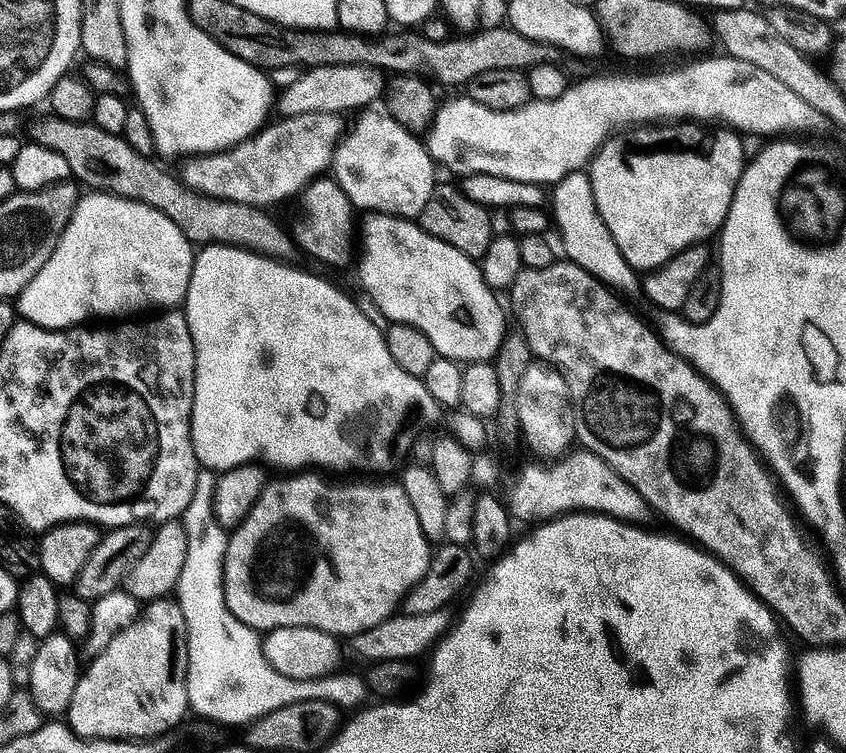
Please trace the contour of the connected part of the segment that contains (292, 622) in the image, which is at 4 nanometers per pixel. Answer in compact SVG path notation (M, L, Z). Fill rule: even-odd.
M308 470L281 477L264 487L254 510L228 541L224 597L234 618L261 634L283 628L313 628L337 638L351 638L391 620L401 611L410 590L426 578L434 551L403 486L331 484L323 475Z

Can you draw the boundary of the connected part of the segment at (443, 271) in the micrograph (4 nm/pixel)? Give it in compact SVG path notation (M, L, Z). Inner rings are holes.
M372 214L367 217L368 221L362 224L362 251L358 256L358 268L360 264L360 280L364 283L366 291L372 295L372 300L376 303L376 308L385 316L385 321L393 324L409 324L418 330L422 330L422 334L426 334L426 338L430 338L430 342L434 346L437 357L444 357L447 360L455 360L461 365L483 364L485 362L495 361L497 354L500 352L500 345L504 343L506 335L506 327L504 328L504 312L500 309L500 304L496 301L497 293L488 287L484 281L484 275L481 272L481 265L477 261L472 260L466 254L462 254L462 250L458 250L454 246L450 246L446 242L442 242L436 236L433 236L427 227L421 226L419 223L413 222L408 218L399 216L385 216L383 214Z

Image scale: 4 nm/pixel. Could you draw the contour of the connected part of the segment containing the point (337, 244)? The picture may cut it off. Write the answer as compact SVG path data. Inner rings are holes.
M332 178L314 180L304 189L303 200L304 209L301 210L296 225L291 225L290 228L297 249L328 268L348 268L351 264L353 267L358 256L358 212L352 207L342 186Z

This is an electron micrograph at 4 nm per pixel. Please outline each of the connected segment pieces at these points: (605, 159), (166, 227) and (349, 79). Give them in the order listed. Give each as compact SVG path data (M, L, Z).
M684 122L679 126L657 127L655 129L655 131L657 130L656 133L652 133L652 130L632 130L627 134L616 134L604 141L600 151L597 152L596 157L591 162L590 175L592 177L592 189L594 190L594 202L598 202L598 214L602 214L602 222L606 222L614 242L618 242L618 250L622 250L626 262L630 262L630 266L641 274L654 272L657 268L661 268L663 264L669 264L675 256L682 254L688 248L711 241L711 236L712 239L719 237L726 218L730 214L730 206L736 197L736 187L744 177L746 167L744 144L740 141L742 136L739 131L728 126L717 127L717 132L707 132L704 128L707 127L697 126L692 122Z
M93 191L85 195L74 210L74 218L70 226L66 226L58 242L58 250L54 250L50 262L38 270L26 290L20 293L19 319L51 332L65 332L68 328L79 328L89 322L132 318L135 312L148 314L153 310L179 309L188 298L196 257L194 245L186 238L186 234L182 234L177 224L166 218L166 214L137 200Z
M326 66L310 68L303 73L294 86L283 89L278 96L278 112L281 117L330 114L340 116L344 112L368 110L376 99L386 92L386 76L378 68L366 66Z

